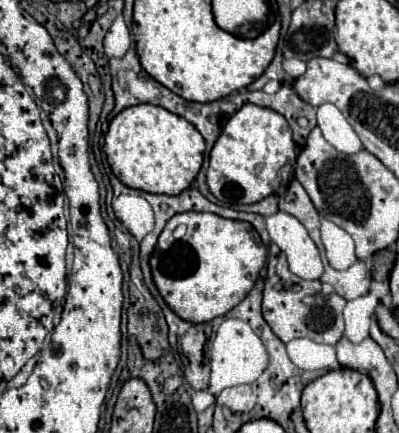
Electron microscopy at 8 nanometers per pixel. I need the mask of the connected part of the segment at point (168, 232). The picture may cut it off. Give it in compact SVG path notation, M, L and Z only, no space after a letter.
M183 212L175 214L161 232L151 256L151 272L169 308L179 318L199 324L235 308L251 292L265 260L267 248L251 224L209 212Z

